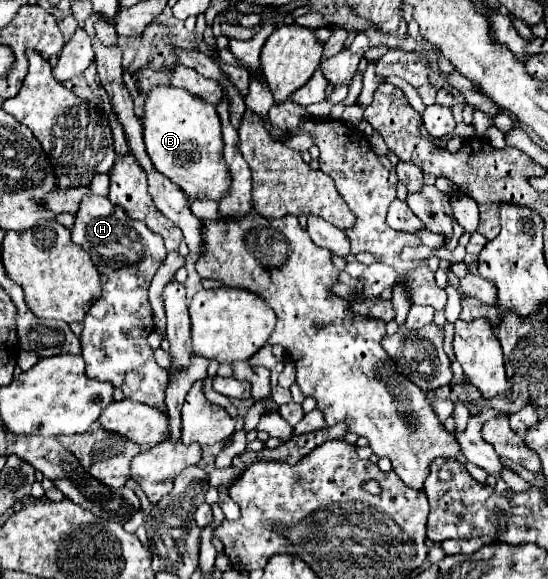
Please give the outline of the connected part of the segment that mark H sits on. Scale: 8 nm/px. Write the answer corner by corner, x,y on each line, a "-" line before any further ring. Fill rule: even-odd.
88,194
80,202
72,240
90,254
102,276
102,296
88,310
80,336
86,376
114,384
126,398
164,408
168,372
156,364
148,344
148,336
154,332
148,286
166,258
162,236
150,232
146,224
132,220
124,208
112,204
108,198

